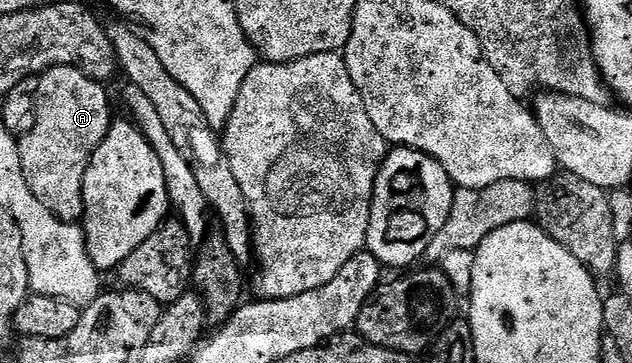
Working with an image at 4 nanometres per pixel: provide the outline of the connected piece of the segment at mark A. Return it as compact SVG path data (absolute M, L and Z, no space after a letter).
M58 66L43 73L38 79L36 95L36 117L34 130L19 137L20 157L22 158L22 174L26 178L26 186L34 190L34 198L50 210L62 222L75 224L84 219L84 179L90 166L90 158L98 146L102 146L102 138L112 128L114 115L108 105L108 92L103 83L90 78L82 70L70 66Z

